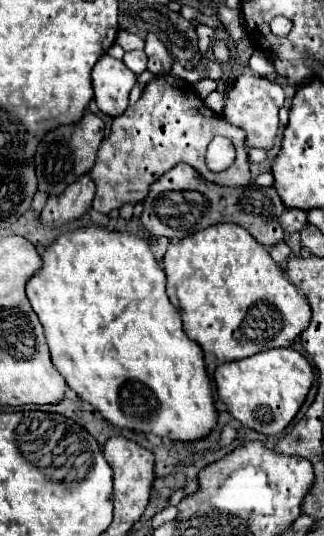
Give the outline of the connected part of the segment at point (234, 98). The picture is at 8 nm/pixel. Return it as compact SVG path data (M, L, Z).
M241 74L227 96L225 120L229 120L235 126L241 126L247 132L249 142L257 142L255 146L269 150L273 148L273 140L277 134L277 126L279 126L277 112L281 106L283 106L283 88L279 84L253 74Z

